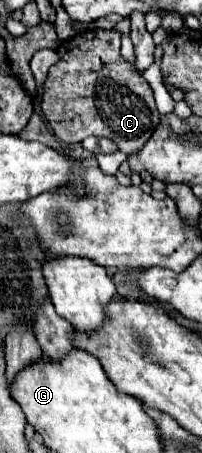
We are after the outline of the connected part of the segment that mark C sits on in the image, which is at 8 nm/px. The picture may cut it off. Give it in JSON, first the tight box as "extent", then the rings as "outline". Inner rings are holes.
{"extent":[42,31,160,155],"outline":[[[82,31],[60,43],[56,51],[60,59],[50,67],[42,89],[42,113],[54,135],[64,143],[80,143],[90,135],[108,137],[126,155],[144,147],[160,125],[160,113],[146,79],[132,71],[120,55],[120,33]]]}

